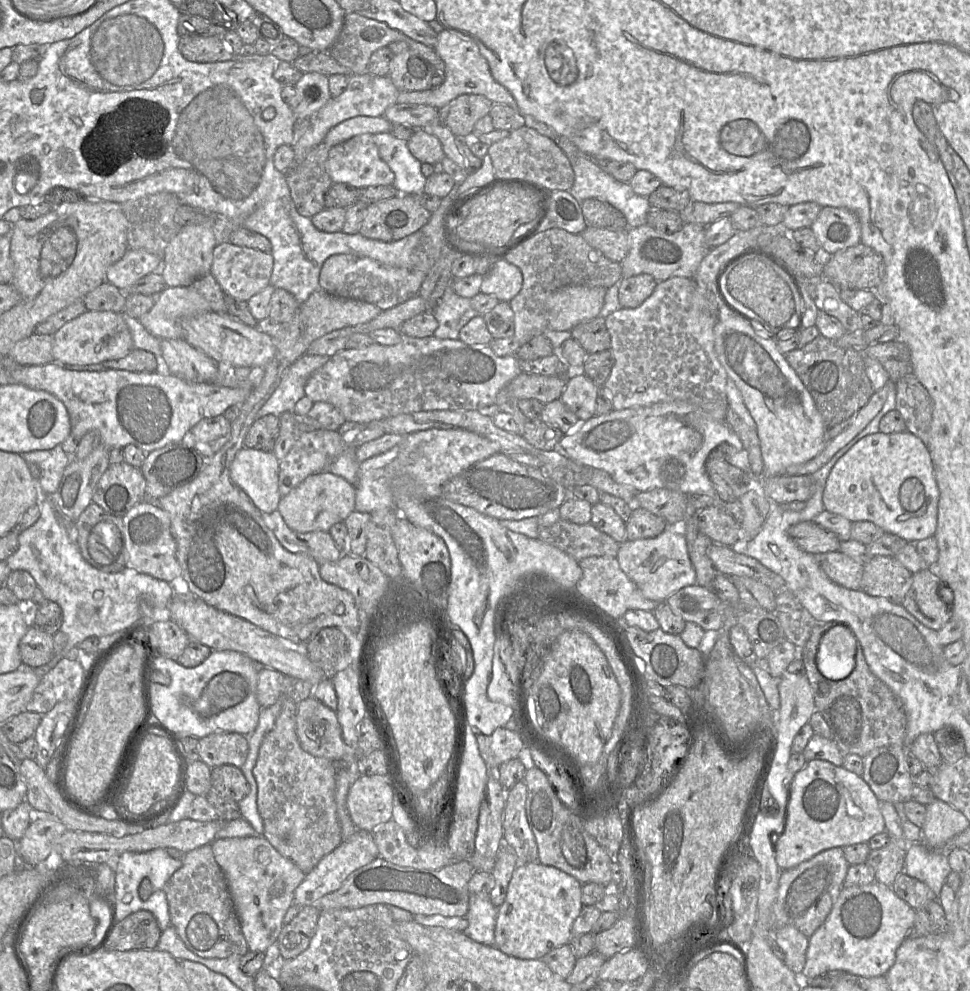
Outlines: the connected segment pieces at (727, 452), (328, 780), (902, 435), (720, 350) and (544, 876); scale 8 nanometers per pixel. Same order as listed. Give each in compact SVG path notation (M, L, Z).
M685 401L659 402L595 415L580 423L574 432L564 435L554 451L580 465L603 470L617 483L630 486L637 492L666 488L686 495L705 494L716 497L705 468L707 458L714 451L722 451L725 459L740 469L748 470L750 466L747 451L727 423L714 420L703 410Z
M291 698L284 699L274 727L263 738L253 776L257 784L257 809L263 821L263 836L279 853L303 873L308 874L326 855L342 842L341 827L336 813L334 762L315 757L304 751L296 733L298 704Z
M908 430L869 434L856 442L834 465L823 492L824 510L851 522L868 521L886 533L916 543L935 534L939 489L930 453Z
M719 302L719 318L713 330L715 352L728 378L739 389L744 404L755 422L763 461L762 477L784 476L784 471L788 467L813 459L825 447L828 429L816 409L811 394L779 351L776 338L759 336L742 316Z
M529 862L516 866L506 898L497 910L496 947L521 959L541 959L570 942L572 925L582 910L582 883L553 866Z

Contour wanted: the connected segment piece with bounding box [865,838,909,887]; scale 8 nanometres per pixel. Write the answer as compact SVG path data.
M891 838L886 846L872 850L865 863L875 872L875 882L891 887L896 877L903 873L908 849L905 839Z

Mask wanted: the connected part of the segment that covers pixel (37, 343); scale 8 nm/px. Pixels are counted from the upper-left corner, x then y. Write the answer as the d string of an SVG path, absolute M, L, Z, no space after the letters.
M48 334L32 335L18 341L9 351L9 358L21 365L43 365L54 362L53 337Z

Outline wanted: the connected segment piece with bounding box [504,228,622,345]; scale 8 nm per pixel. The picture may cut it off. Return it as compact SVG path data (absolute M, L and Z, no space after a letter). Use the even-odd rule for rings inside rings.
M560 228L538 232L508 253L504 260L518 267L523 276L520 292L508 302L514 313L514 338L521 345L547 330L547 299L556 290L566 286L599 286L608 289L622 279L620 263L590 246L581 235Z

